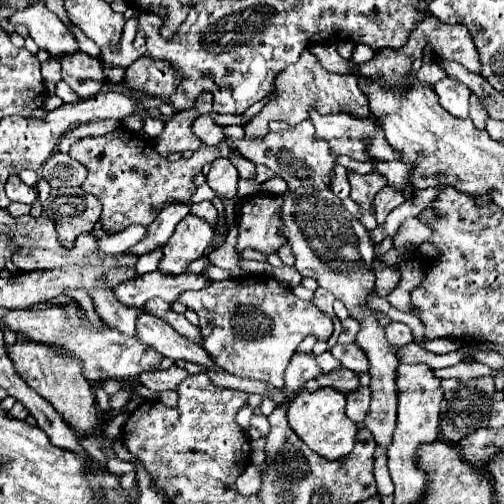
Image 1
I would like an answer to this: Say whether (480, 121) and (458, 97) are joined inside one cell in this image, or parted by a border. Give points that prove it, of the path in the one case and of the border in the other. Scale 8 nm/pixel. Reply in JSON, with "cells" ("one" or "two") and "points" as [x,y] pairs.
{"cells":"two","points":[[469,117],[469,99],[471,93]]}

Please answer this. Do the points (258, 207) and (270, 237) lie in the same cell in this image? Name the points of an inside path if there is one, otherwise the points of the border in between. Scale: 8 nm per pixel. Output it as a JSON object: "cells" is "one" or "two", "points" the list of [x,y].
{"cells":"one","points":[[271,231]]}

